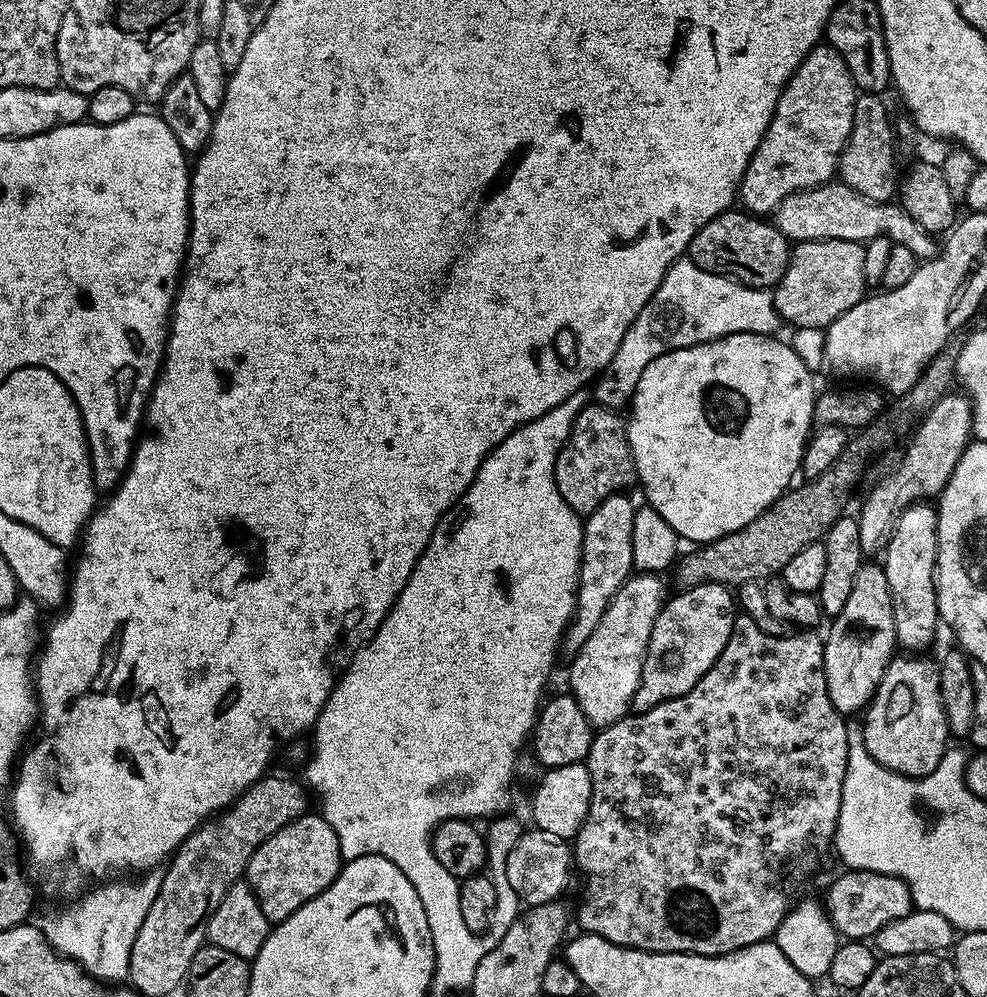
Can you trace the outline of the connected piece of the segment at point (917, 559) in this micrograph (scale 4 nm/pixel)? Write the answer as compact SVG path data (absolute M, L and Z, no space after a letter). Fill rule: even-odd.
M931 503L912 504L898 518L898 522L894 526L894 534L890 538L888 547L882 553L886 582L890 582L896 642L901 649L912 654L923 653L923 648L930 647L932 639L936 636L936 627L941 627L942 624L936 601L936 551L938 550L938 518L936 514L937 509Z

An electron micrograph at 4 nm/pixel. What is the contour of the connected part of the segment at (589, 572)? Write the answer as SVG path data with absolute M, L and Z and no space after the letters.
M617 494L606 498L598 510L594 510L583 521L584 537L580 551L580 577L576 587L576 609L572 611L572 621L564 629L564 638L560 642L559 655L565 658L577 656L586 646L594 626L602 622L602 614L612 600L612 593L628 581L633 575L634 558L634 514L637 505L632 504L628 494Z

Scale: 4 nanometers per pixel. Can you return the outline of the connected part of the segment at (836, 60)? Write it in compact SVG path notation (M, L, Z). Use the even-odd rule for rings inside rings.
M821 42L810 50L810 54L806 54L804 61L788 79L788 85L782 90L770 126L762 142L754 150L744 177L740 180L738 200L739 203L744 203L741 204L743 211L761 218L767 217L775 213L776 207L790 194L827 184L837 175L840 154L854 122L857 95L858 89L842 54L838 54L838 50L834 50L831 44Z

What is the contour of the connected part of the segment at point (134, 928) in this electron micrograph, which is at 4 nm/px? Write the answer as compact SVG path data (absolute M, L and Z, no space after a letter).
M149 870L139 878L133 879L136 880L133 884L120 880L124 878L112 878L89 887L83 895L69 903L73 903L69 908L54 913L42 924L48 945L61 956L67 956L75 964L79 964L87 975L97 981L127 981L134 938L142 927L142 921L146 919L154 898L158 898L163 877L163 871Z

